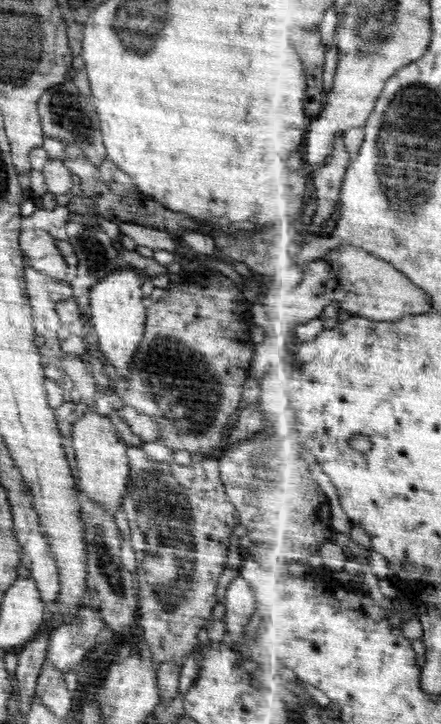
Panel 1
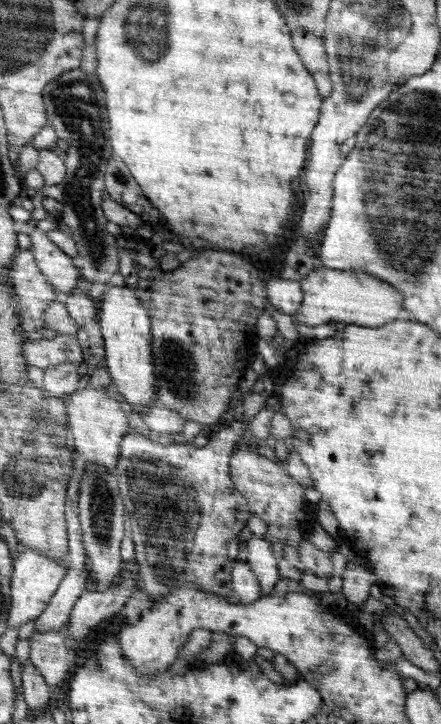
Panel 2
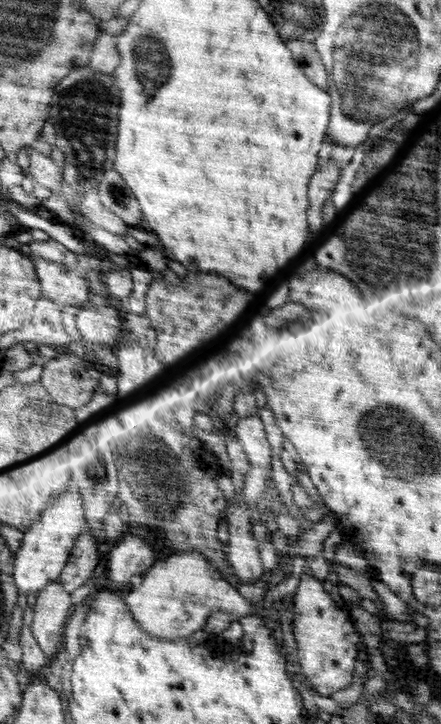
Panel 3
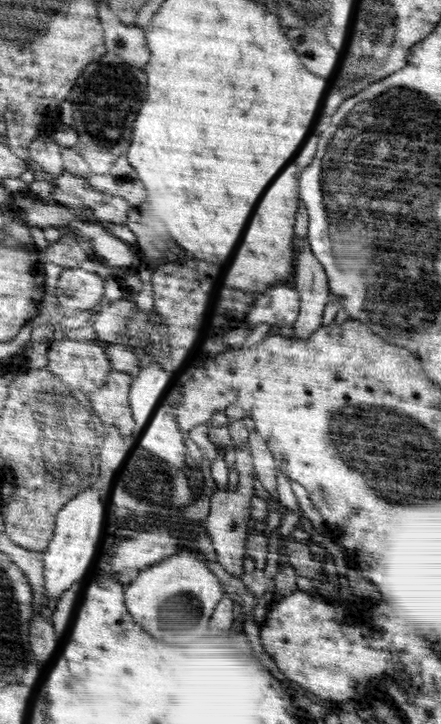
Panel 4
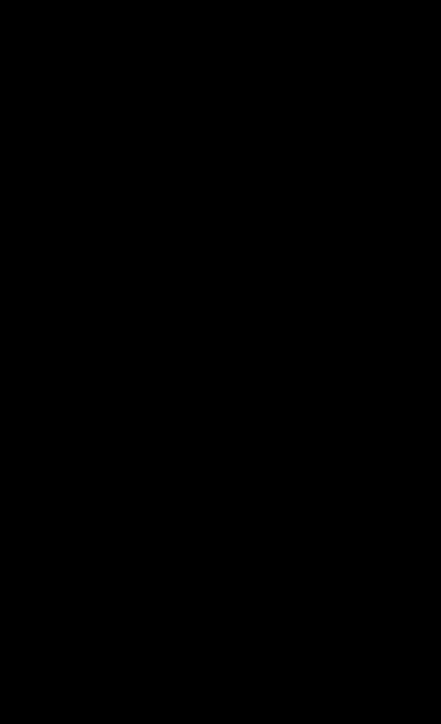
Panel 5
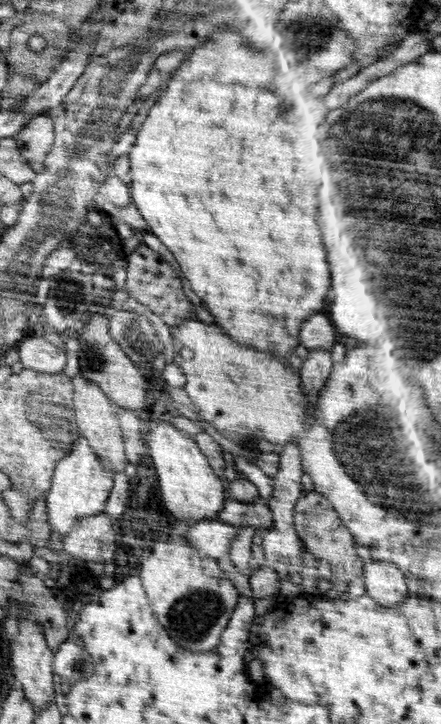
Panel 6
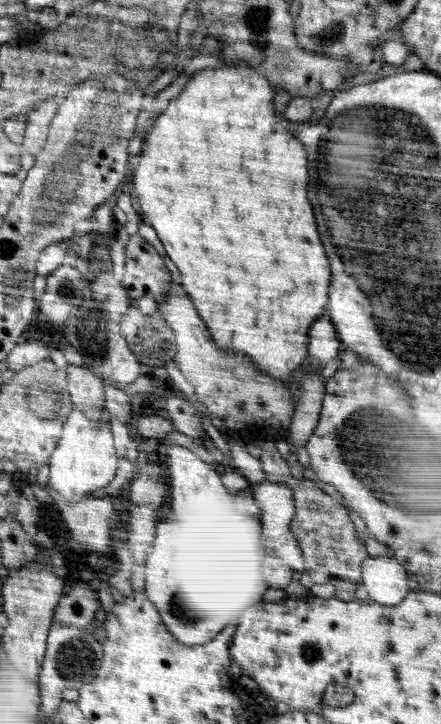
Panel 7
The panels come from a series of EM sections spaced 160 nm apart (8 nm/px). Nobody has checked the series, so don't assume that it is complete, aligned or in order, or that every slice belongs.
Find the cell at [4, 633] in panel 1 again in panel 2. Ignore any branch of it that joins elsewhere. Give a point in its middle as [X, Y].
[37, 578]

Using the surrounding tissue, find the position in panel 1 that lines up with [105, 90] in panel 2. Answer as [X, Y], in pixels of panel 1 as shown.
[105, 98]

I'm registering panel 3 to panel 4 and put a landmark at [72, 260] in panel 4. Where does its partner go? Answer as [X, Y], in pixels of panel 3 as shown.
[61, 264]

